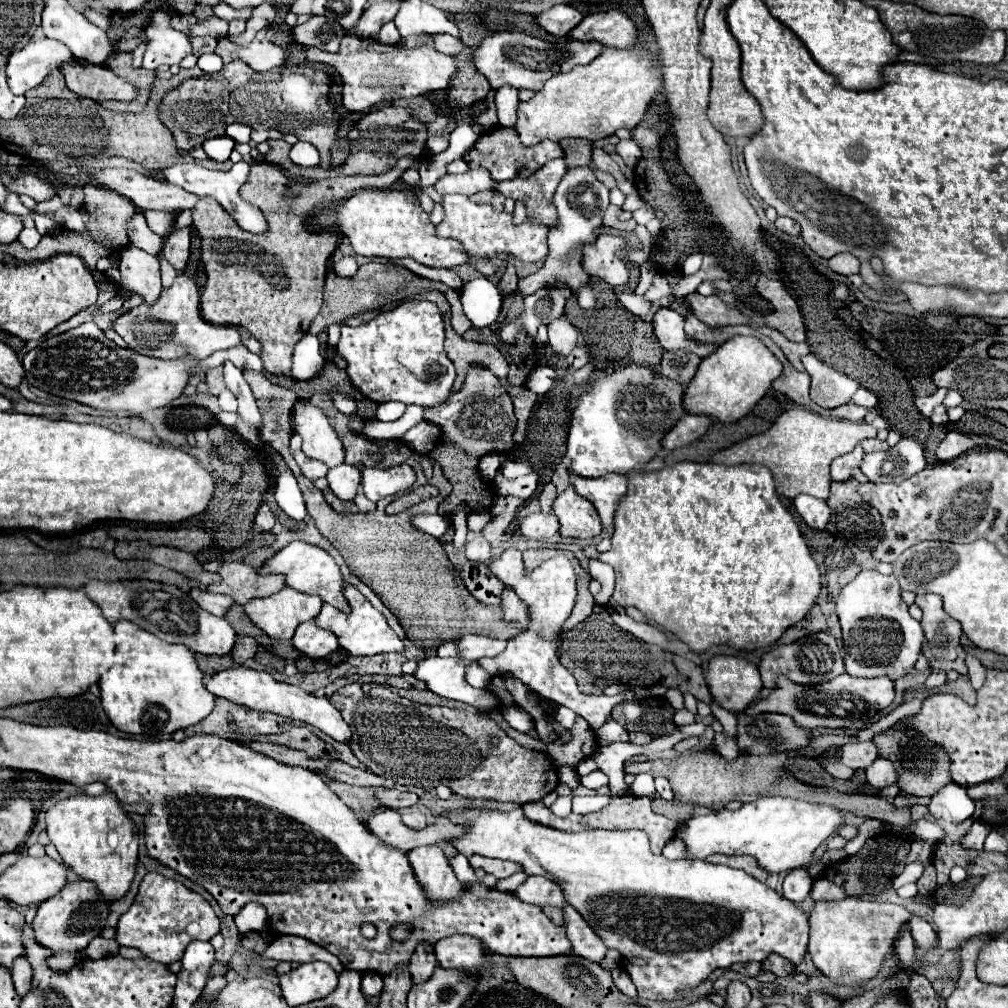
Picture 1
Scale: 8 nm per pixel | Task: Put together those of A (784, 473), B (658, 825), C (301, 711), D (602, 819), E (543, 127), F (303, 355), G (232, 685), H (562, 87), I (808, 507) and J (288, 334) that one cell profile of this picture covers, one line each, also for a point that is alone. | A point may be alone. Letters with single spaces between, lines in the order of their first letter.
A
B D
C G
E H
F
I
J

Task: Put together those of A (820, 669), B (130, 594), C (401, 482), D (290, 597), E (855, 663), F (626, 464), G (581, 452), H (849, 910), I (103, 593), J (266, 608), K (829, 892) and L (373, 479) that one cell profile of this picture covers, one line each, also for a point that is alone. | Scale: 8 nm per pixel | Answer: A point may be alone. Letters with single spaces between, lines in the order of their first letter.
A
B I
C L
D J
E
F G
H
K

